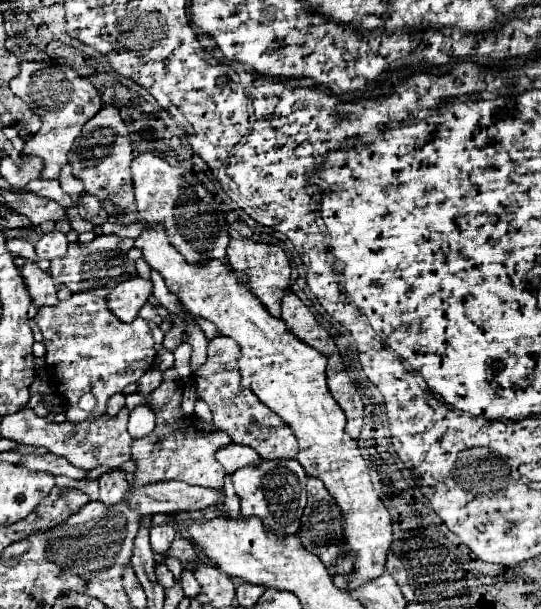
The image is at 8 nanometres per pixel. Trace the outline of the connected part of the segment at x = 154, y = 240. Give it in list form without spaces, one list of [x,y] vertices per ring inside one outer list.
[[[144,224],[142,234],[134,240],[134,248],[142,250],[142,258],[164,276],[168,290],[178,296],[192,316],[210,320],[222,336],[230,336],[238,342],[240,386],[250,388],[260,402],[292,428],[300,444],[296,460],[304,466],[308,476],[320,478],[326,490],[336,498],[346,518],[346,550],[356,552],[356,566],[350,578],[334,576],[334,584],[342,590],[354,590],[364,582],[378,578],[384,572],[386,554],[392,544],[392,522],[386,506],[372,488],[368,466],[360,456],[356,440],[352,440],[344,430],[344,412],[326,386],[326,356],[296,338],[282,318],[274,318],[266,306],[250,294],[242,276],[230,270],[228,262],[214,260],[206,262],[206,266],[190,266],[190,262],[170,246],[164,226]]]

